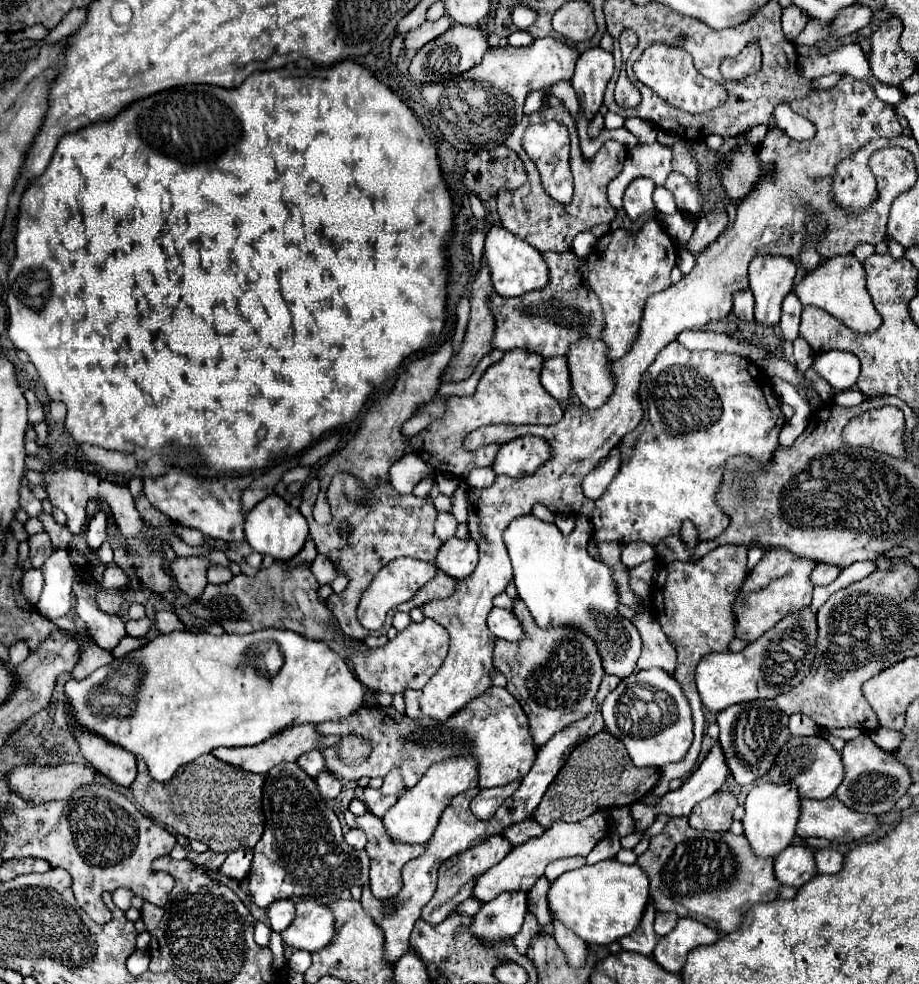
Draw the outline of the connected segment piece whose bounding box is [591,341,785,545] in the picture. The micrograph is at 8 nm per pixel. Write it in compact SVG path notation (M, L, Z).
M677 341L669 343L657 355L643 379L645 395L655 395L655 401L649 407L649 419L641 435L635 439L635 445L621 457L621 467L613 477L613 483L607 487L601 501L595 501L595 511L591 515L591 523L595 527L593 539L597 543L627 545L631 541L647 541L657 545L669 535L679 535L685 519L695 523L701 541L719 537L731 523L731 517L715 505L715 491L721 481L725 461L731 455L751 455L757 461L769 461L779 445L777 437L785 423L779 409L781 403L763 383L769 383L769 377L739 355L689 351Z

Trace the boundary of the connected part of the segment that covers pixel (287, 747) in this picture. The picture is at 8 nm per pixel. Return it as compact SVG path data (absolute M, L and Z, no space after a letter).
M305 725L305 727L289 727L269 739L265 739L265 743L259 743L257 747L221 747L221 749L215 749L213 755L223 761L223 763L229 763L233 767L239 767L243 771L249 771L249 773L267 773L273 765L277 763L283 763L283 761L295 761L301 753L309 751L309 749L319 749L321 745L323 747L329 747L333 745L333 737L325 737L325 739L317 739L317 733L313 731L313 725Z

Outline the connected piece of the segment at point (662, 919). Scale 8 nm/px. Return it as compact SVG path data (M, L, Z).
M657 913L657 917L655 917L655 933L659 937L667 935L677 925L677 921L679 921L679 917L673 915L673 913Z

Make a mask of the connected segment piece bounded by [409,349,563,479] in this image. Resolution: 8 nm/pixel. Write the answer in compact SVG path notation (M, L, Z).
M517 349L517 351L509 351L503 355L503 359L495 365L489 365L487 371L481 375L479 379L479 385L475 389L473 395L469 397L449 397L447 403L445 403L445 413L431 421L431 425L421 431L419 435L411 437L409 439L409 445L411 449L423 459L427 461L435 471L439 473L445 473L445 475L451 475L455 479L467 479L469 471L475 469L475 467L489 467L495 459L495 453L499 449L499 445L483 445L479 447L477 451L469 451L463 447L463 439L475 431L477 427L483 427L483 425L493 425L493 423L513 423L513 425L555 425L561 417L563 417L563 407L559 405L559 401L555 401L541 385L539 381L539 373L541 373L541 365L543 365L543 357L537 355L537 353L531 353L531 351L525 351L525 349Z

